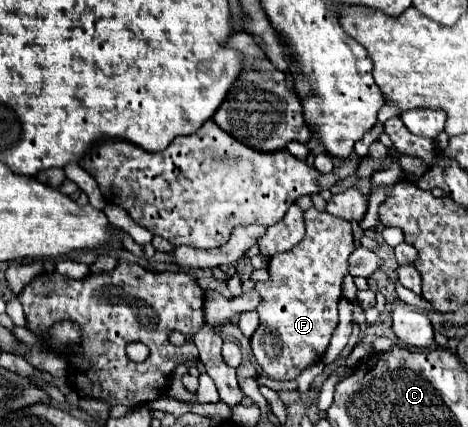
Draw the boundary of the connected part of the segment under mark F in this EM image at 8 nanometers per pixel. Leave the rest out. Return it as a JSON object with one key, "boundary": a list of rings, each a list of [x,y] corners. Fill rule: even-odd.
{"boundary":[[[311,207],[305,211],[305,237],[293,249],[271,257],[267,267],[269,279],[255,283],[255,291],[261,295],[261,303],[257,307],[261,325],[251,337],[253,355],[267,377],[277,381],[295,379],[301,375],[301,371],[321,361],[337,325],[337,303],[341,297],[341,283],[343,277],[349,273],[349,255],[353,253],[353,249],[355,241],[351,235],[351,223]]]}

